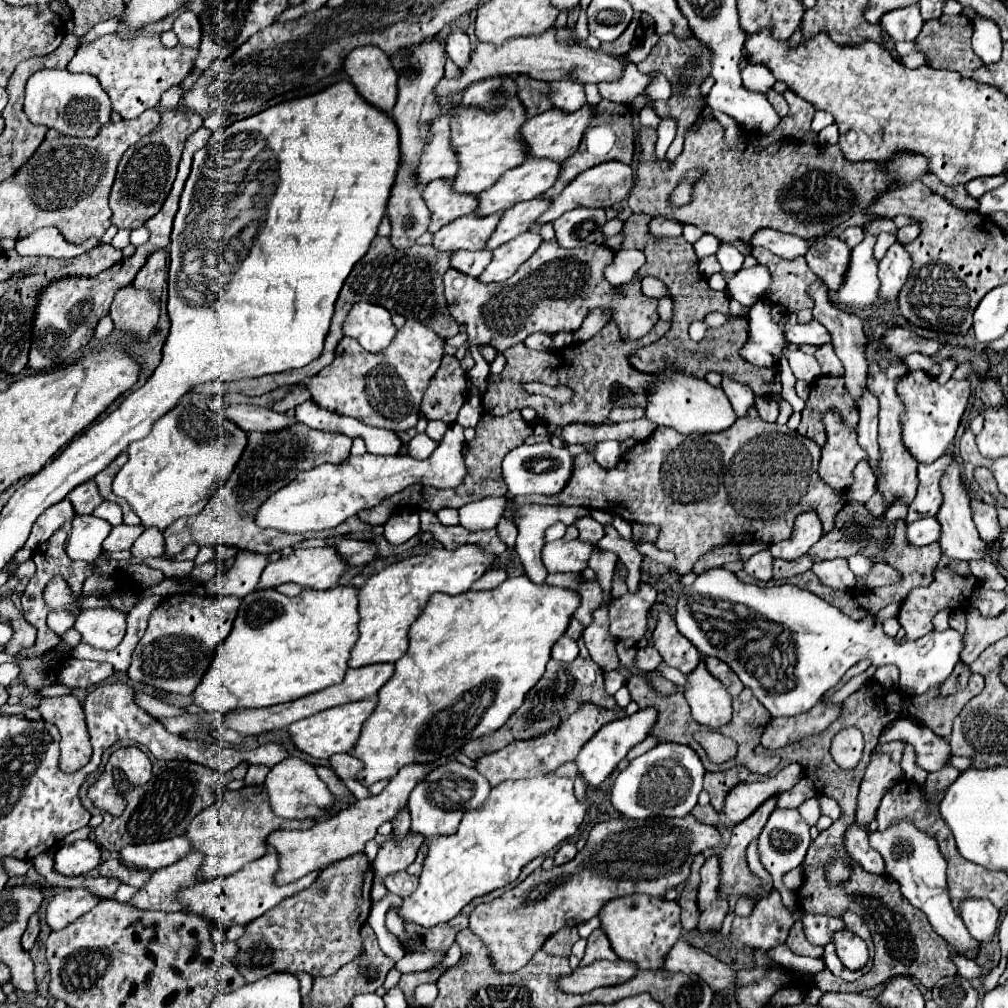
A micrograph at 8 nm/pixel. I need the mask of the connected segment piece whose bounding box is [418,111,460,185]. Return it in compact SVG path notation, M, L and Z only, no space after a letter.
M452 111L442 113L432 123L432 139L422 153L422 165L418 167L418 177L428 185L438 177L454 177L458 173L458 153L452 145L450 123L454 119Z

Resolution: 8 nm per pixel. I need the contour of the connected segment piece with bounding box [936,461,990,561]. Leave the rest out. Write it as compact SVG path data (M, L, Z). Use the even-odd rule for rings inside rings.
M956 461L946 469L946 475L942 477L942 493L944 493L944 503L936 515L938 521L942 523L942 539L938 541L942 547L942 553L956 561L980 561L986 555L990 555L988 543L982 541L982 537L978 535L978 529L970 515L970 495L964 489L960 467Z

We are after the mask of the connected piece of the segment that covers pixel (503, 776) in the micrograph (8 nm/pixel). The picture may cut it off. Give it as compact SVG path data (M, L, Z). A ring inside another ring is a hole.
M582 707L582 711L576 711L574 717L570 717L566 723L562 723L562 727L558 727L558 731L550 733L550 735L542 735L538 739L530 739L530 741L518 741L512 743L510 747L504 747L502 751L496 751L494 755L486 755L482 759L478 759L476 763L476 771L480 775L484 775L488 779L488 783L494 787L502 781L516 781L516 779L530 779L530 777L538 777L538 775L546 775L556 771L562 763L566 761L574 761L580 753L580 749L590 741L590 737L608 721L616 719L616 709L610 711L598 711L598 707Z

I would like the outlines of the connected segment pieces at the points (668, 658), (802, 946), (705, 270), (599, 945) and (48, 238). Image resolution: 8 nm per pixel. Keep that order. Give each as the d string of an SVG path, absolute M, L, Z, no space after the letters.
M654 603L648 615L656 621L652 645L658 647L658 653L662 655L664 663L680 669L686 675L692 673L700 663L700 653L682 633L678 633L670 607L666 603Z
M796 923L796 929L790 931L786 945L792 949L792 953L796 955L806 955L806 957L822 957L824 949L818 945L812 945L806 941L804 933L802 933L802 923Z
M708 255L708 257L704 257L704 259L700 261L700 275L702 275L702 277L708 279L710 275L720 273L720 271L722 271L722 267L720 267L716 255Z
M600 929L592 931L592 935L588 937L586 955L582 957L578 967L586 967L586 965L590 965L590 963L594 963L598 959L608 959L608 961L616 961L618 959L618 955L610 947L610 941L606 939L606 935Z
M42 227L30 233L26 239L16 241L16 251L20 255L48 255L58 259L76 257L89 251L100 243L97 239L88 239L80 245L68 243L56 227Z

